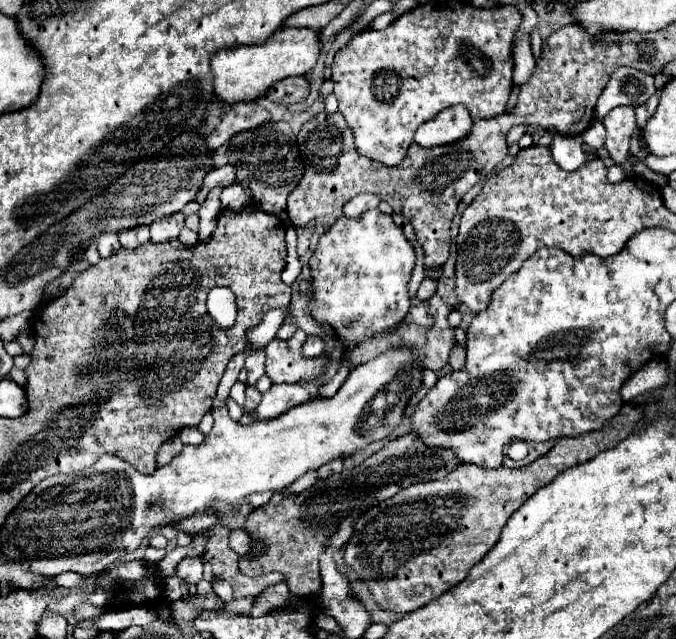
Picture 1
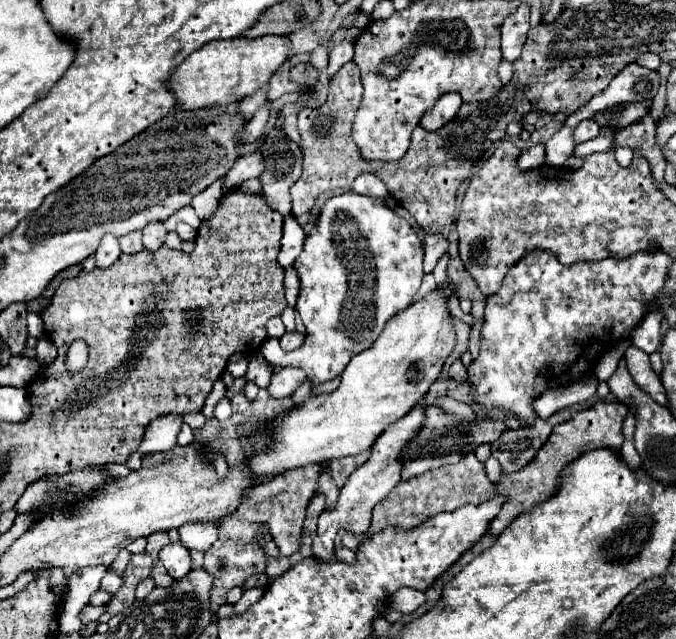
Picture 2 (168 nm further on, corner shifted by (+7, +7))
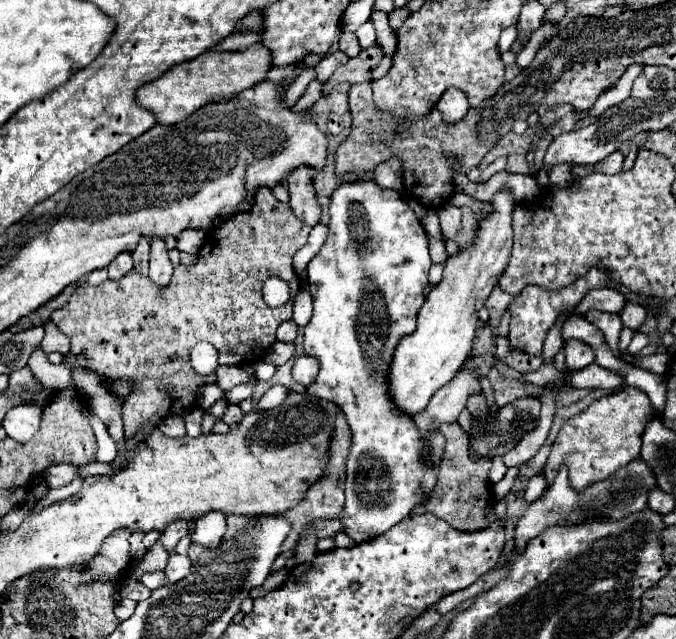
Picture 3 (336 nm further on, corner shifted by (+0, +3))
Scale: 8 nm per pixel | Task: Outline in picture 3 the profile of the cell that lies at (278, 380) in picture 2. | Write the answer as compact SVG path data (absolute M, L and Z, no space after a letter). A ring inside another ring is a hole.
M298 356L296 362L294 362L294 368L292 368L292 376L296 382L300 382L302 386L308 386L316 380L318 376L318 368L320 364L316 364L316 358L312 356Z

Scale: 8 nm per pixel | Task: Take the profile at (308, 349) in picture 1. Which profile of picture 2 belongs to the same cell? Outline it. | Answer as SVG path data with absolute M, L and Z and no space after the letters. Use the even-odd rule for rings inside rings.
M285 332L279 338L279 342L281 342L281 348L285 352L291 352L291 350L297 350L297 346L301 346L305 342L305 334L301 334L301 332Z

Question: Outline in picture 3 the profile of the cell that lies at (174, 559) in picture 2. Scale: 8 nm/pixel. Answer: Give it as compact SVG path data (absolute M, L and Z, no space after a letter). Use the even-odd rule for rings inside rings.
M170 554L164 572L166 572L168 582L182 580L184 576L190 574L190 558L188 556L180 556L180 554Z

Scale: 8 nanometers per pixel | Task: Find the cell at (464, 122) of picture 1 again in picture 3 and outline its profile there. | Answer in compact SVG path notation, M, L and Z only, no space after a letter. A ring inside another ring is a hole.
M448 88L448 92L444 92L444 96L438 100L436 108L440 110L440 114L444 116L446 122L454 124L466 116L470 104L468 104L468 98L464 96L464 92L460 92L458 88Z

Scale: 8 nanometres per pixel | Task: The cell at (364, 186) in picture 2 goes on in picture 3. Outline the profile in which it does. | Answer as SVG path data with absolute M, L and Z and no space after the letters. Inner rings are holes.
M390 158L382 164L378 164L376 174L374 174L374 182L400 192L404 186L402 184L402 162L398 158Z

